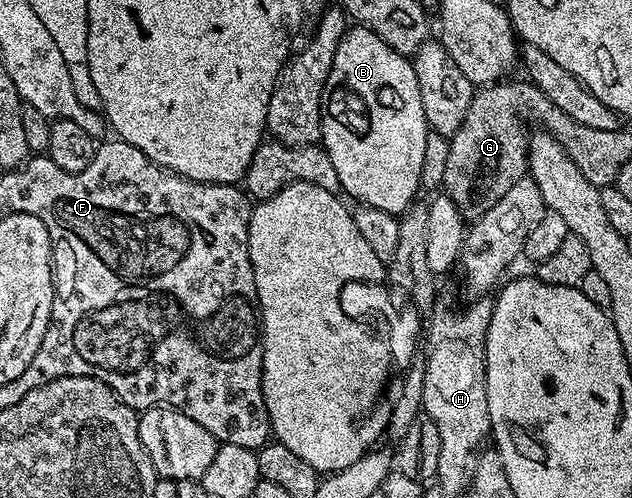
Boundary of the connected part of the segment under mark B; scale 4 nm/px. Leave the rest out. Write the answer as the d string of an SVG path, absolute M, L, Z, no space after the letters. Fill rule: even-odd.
M355 25L343 32L343 38L337 45L337 53L333 57L333 65L327 74L327 80L323 86L323 102L321 104L323 121L321 124L321 146L333 161L333 169L337 169L337 177L342 194L352 195L359 199L360 204L385 209L385 213L393 216L403 214L404 208L412 202L421 189L421 161L425 161L425 137L428 133L427 118L421 105L421 89L417 85L417 73L415 64L406 55L396 51L390 43L387 43L376 31L372 31L367 25Z

